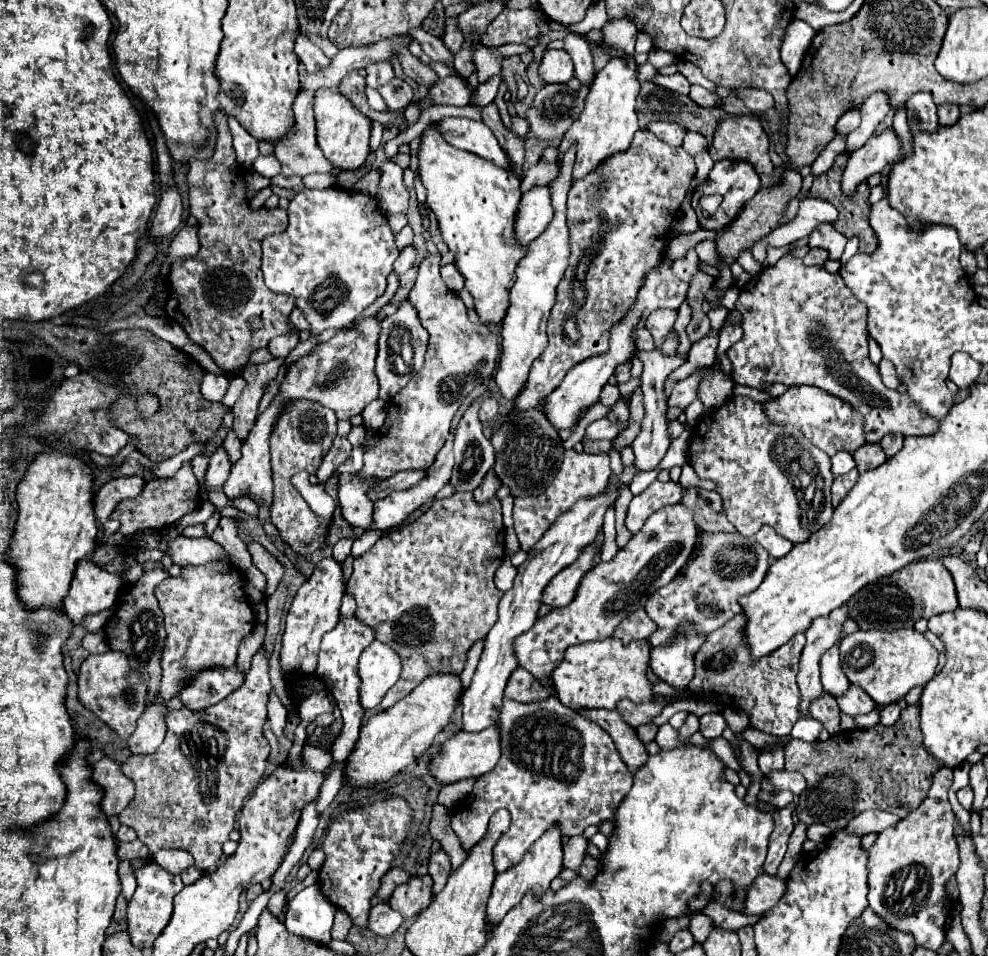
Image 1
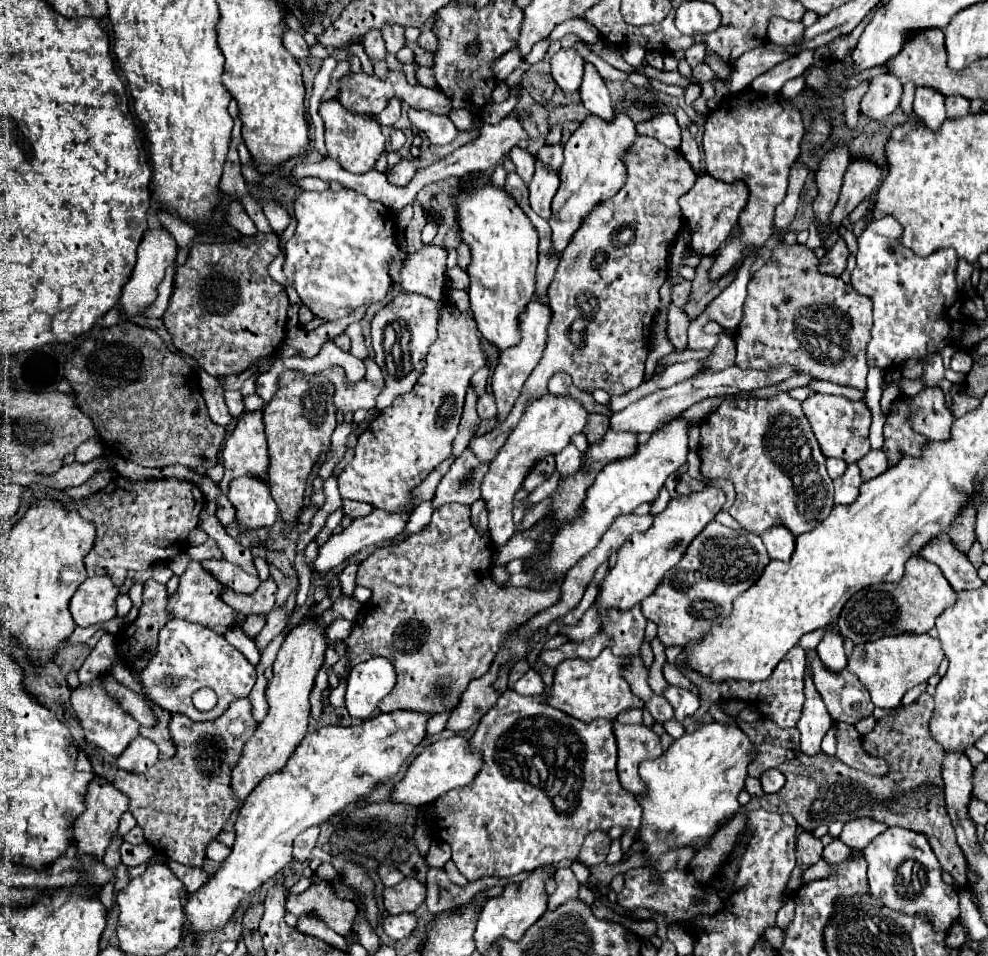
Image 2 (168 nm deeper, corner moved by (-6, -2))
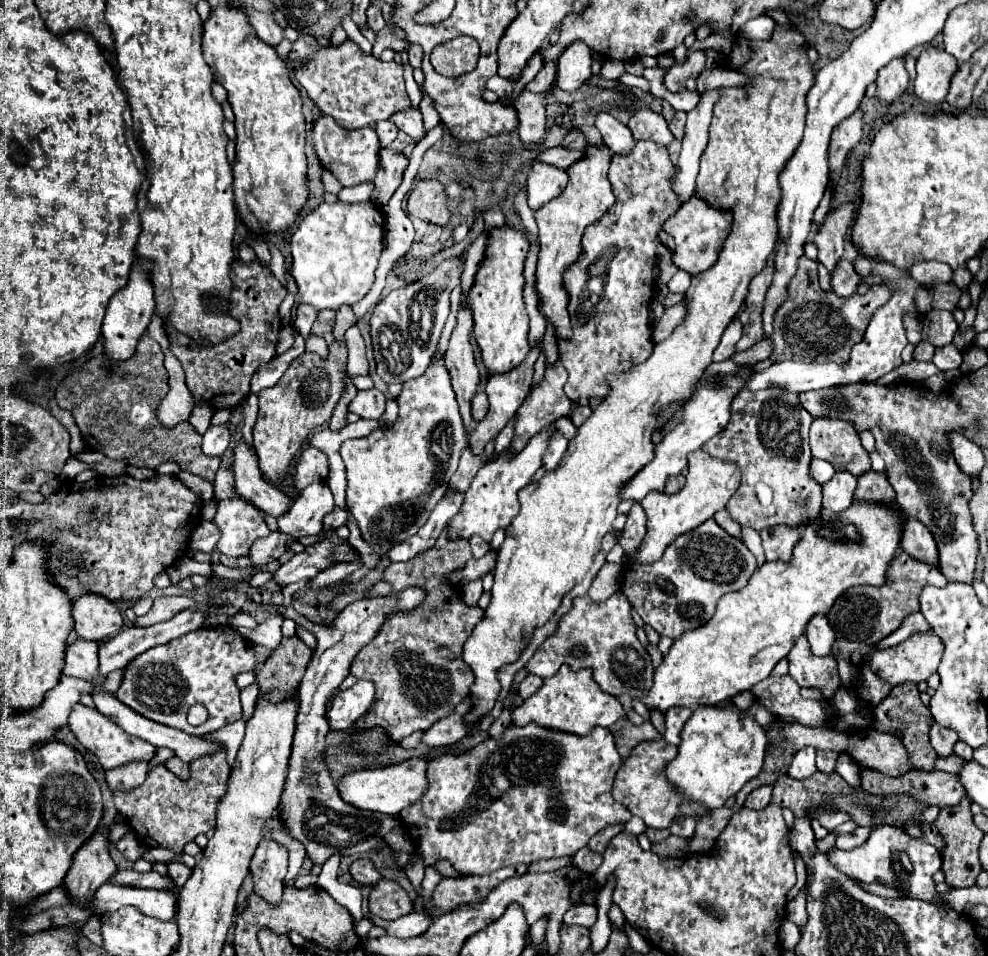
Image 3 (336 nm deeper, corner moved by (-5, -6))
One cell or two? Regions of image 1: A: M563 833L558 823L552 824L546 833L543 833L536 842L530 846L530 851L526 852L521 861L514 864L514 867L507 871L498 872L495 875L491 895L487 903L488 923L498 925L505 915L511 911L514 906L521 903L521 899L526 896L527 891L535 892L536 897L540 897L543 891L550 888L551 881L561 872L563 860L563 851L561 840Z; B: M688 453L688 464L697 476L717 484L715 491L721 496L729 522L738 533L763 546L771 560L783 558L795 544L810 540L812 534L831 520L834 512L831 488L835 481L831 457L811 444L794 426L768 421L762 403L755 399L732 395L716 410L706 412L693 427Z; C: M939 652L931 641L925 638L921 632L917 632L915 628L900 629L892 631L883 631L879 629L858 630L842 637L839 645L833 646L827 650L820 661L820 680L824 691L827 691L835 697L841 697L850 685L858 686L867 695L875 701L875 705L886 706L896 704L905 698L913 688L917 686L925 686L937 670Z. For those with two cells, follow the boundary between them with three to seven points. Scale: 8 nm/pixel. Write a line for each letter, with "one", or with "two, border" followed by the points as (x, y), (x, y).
A: one
B: two, border (753, 537), (764, 524), (768, 524), (794, 544)
C: two, border (838, 645), (839, 663), (850, 684)

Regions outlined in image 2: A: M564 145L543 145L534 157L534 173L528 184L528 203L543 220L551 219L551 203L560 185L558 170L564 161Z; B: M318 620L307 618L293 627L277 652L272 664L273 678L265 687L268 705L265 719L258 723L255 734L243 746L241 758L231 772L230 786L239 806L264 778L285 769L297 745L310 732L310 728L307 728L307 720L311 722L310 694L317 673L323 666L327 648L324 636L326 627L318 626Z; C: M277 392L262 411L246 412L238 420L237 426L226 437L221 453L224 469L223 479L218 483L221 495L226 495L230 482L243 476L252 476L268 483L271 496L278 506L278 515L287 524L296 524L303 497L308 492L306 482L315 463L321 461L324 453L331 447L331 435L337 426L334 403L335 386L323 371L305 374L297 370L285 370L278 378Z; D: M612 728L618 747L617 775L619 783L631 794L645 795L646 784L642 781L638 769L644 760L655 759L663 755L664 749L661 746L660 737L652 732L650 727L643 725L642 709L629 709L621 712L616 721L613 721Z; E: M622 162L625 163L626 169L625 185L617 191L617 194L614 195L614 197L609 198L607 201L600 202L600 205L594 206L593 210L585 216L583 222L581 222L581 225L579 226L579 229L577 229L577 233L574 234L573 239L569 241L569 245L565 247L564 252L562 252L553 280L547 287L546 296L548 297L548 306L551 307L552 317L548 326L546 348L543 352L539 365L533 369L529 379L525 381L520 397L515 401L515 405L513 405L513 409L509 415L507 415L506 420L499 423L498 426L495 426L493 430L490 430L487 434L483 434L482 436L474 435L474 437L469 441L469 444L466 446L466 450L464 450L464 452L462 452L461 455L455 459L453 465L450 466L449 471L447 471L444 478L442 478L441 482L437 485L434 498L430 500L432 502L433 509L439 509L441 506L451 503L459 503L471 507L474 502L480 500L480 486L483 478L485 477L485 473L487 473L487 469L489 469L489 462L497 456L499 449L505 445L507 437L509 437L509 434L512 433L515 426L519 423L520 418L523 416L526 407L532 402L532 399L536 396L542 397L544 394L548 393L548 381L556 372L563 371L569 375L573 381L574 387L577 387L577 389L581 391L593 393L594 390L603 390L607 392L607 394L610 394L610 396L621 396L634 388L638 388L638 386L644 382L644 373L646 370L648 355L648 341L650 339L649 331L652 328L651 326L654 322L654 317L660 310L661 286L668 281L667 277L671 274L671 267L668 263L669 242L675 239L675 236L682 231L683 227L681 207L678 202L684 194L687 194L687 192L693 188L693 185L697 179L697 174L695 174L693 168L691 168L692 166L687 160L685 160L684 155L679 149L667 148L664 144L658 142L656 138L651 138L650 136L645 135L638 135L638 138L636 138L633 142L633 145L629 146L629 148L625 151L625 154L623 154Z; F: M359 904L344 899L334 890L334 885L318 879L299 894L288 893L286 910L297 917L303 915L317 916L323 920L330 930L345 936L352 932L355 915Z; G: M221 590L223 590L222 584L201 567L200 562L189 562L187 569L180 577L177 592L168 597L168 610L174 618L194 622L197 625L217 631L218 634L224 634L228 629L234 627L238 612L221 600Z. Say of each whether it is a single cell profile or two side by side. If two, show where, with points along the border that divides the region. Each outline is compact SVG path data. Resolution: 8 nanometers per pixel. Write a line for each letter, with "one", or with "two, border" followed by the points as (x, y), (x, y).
A: two, border (537, 156), (547, 164), (557, 171)
B: one
C: two, border (262, 411), (262, 422), (268, 453), (268, 483)
D: two, border (615, 721), (629, 723), (642, 724)
E: two, border (466, 449), (481, 462), (488, 463)
F: one
G: one

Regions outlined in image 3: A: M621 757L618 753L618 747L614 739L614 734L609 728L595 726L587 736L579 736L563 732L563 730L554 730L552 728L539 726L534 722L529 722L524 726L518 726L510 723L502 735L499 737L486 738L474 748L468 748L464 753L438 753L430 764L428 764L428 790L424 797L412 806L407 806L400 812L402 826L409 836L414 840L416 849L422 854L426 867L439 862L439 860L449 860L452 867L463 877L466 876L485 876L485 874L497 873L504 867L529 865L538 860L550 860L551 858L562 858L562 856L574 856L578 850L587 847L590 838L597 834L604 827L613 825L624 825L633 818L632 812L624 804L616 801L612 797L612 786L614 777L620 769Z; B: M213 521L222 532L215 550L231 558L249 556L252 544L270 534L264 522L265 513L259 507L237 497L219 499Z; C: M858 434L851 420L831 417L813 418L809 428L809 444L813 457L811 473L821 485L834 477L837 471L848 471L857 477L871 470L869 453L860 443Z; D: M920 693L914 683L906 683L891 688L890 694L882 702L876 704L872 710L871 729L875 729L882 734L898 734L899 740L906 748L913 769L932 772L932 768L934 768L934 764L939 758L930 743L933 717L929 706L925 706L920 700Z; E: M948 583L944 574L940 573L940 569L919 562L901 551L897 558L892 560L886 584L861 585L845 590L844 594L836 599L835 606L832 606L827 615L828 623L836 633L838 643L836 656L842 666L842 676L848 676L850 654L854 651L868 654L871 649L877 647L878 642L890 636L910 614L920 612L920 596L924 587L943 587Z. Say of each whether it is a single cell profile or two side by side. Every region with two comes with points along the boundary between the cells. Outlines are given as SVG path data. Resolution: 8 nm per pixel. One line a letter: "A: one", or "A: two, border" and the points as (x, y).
A: one
B: one
C: two, border (813, 459), (824, 459), (836, 471)
D: one
E: one

